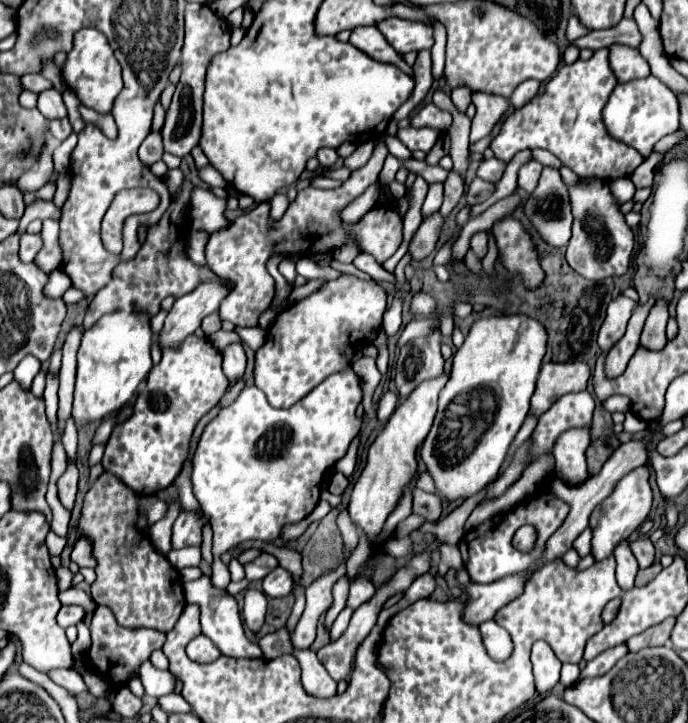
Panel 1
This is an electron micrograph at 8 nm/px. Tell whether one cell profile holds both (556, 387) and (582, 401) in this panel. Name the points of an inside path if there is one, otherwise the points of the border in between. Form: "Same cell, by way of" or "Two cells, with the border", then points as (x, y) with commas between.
Two cells, with the border (539, 419), (561, 396), (582, 392), (587, 389)

